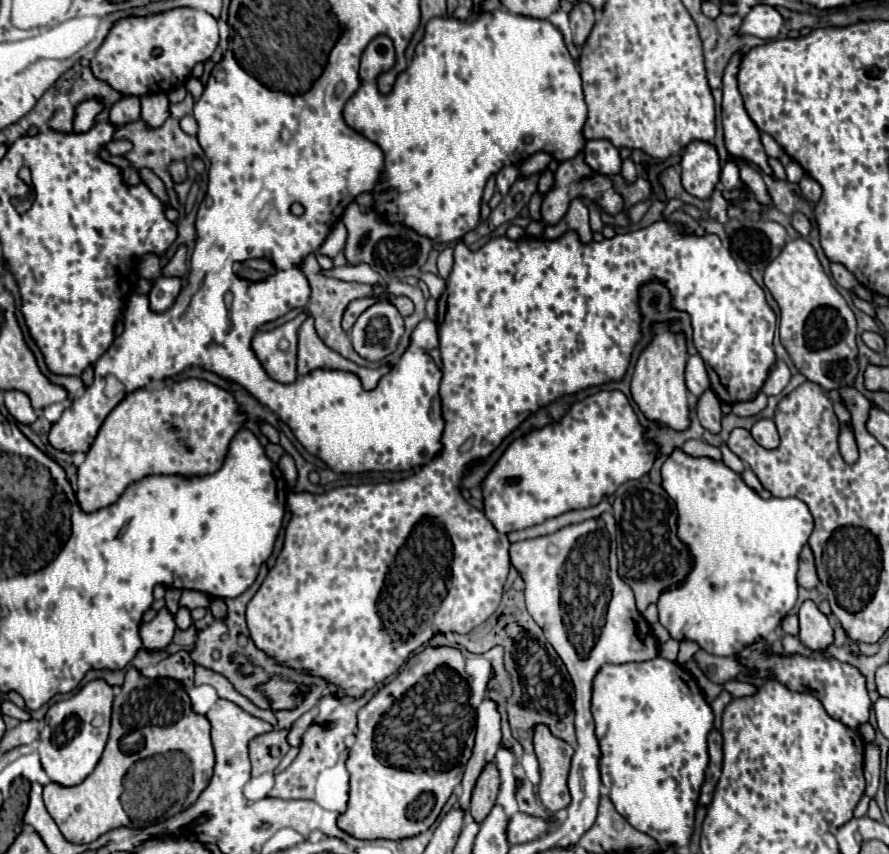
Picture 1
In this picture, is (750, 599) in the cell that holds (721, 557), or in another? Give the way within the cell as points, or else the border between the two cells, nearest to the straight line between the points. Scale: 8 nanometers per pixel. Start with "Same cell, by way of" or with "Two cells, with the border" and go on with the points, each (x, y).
Same cell, by way of (731, 578)

